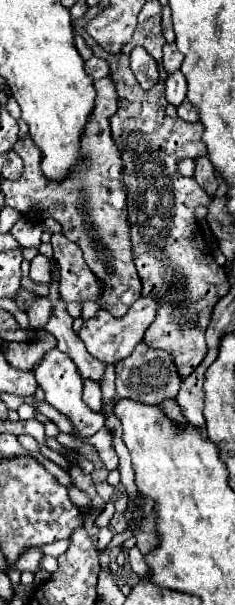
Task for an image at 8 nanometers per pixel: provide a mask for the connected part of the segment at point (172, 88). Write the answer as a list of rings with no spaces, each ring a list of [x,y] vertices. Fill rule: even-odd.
[[[175,71],[167,77],[165,81],[167,89],[165,89],[165,97],[171,105],[179,105],[183,99],[185,99],[185,93],[187,93],[187,81],[185,81],[185,75],[181,71]]]

